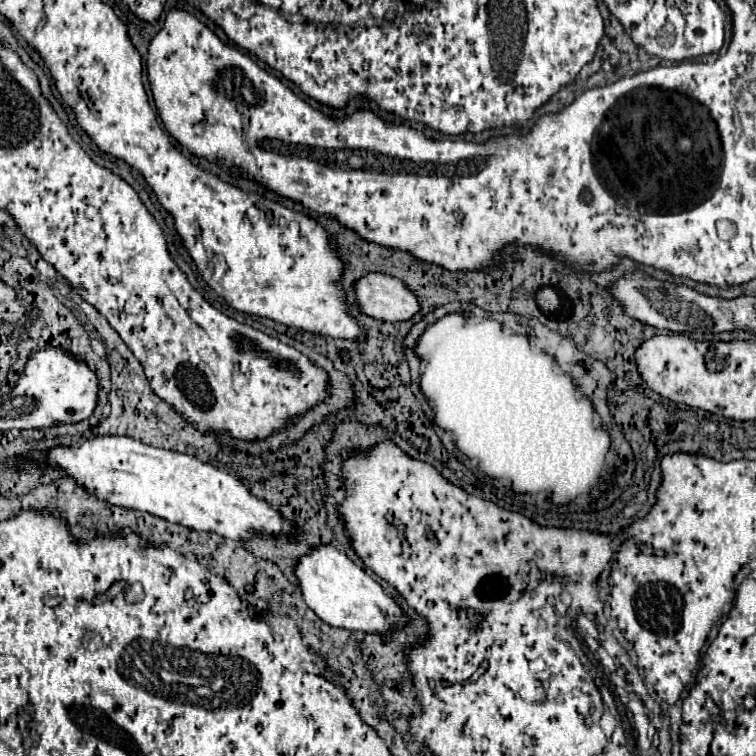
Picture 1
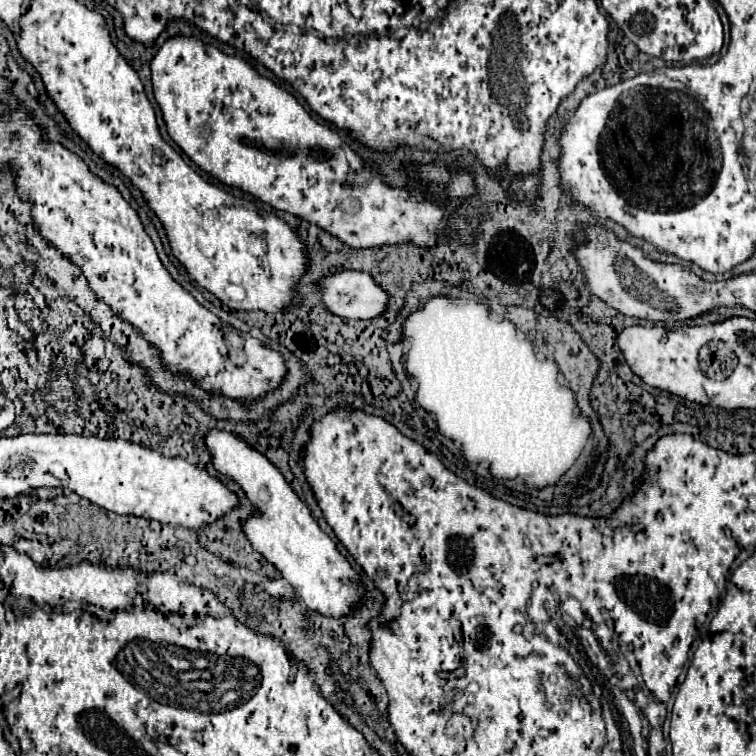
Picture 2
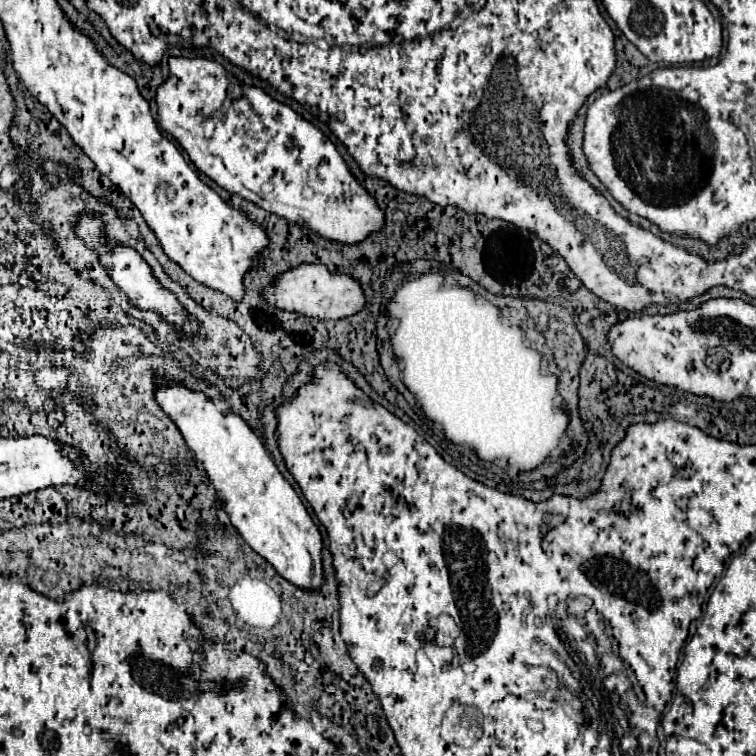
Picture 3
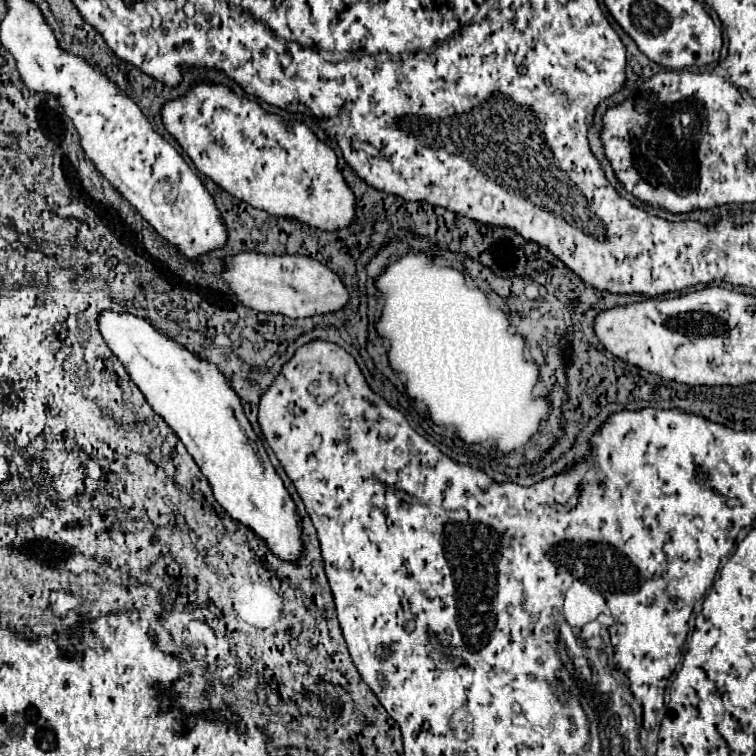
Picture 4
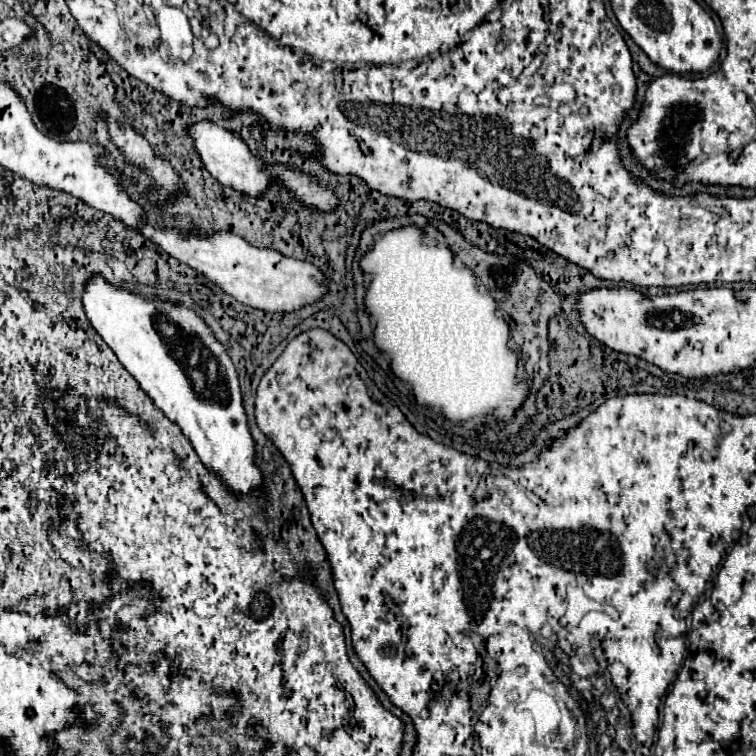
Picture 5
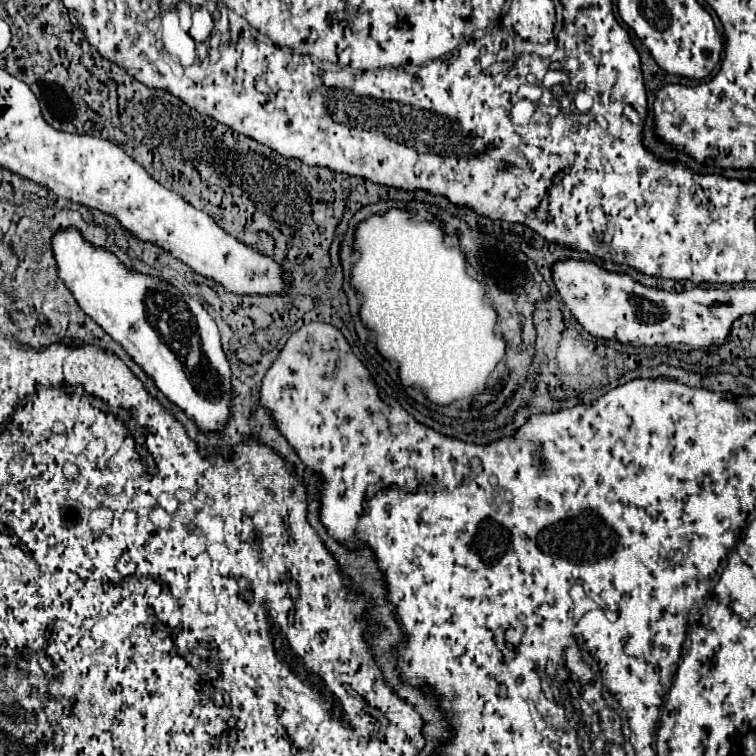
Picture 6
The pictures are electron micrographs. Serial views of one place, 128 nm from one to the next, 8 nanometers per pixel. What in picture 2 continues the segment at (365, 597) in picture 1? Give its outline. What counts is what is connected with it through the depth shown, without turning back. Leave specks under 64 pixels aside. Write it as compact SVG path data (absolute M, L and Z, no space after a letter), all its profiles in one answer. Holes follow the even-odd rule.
M208 428L202 440L212 456L214 468L240 484L252 504L252 514L242 520L242 530L252 548L278 568L282 578L294 588L310 610L332 618L352 612L356 602L362 598L358 574L338 552L330 536L320 530L308 506L288 486L280 470L262 452L234 432Z

